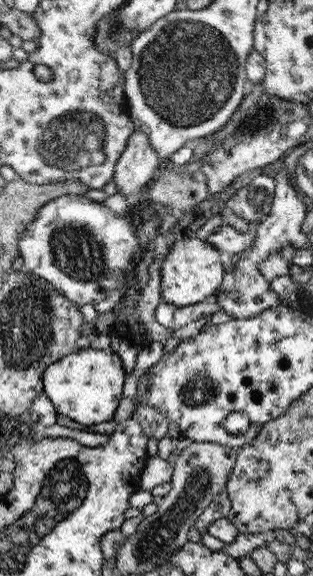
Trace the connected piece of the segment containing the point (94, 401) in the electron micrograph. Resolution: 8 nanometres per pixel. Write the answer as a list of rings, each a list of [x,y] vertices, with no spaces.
[[[81,348],[54,363],[45,375],[46,393],[57,411],[83,426],[111,421],[119,411],[125,368],[119,353],[112,349]]]

